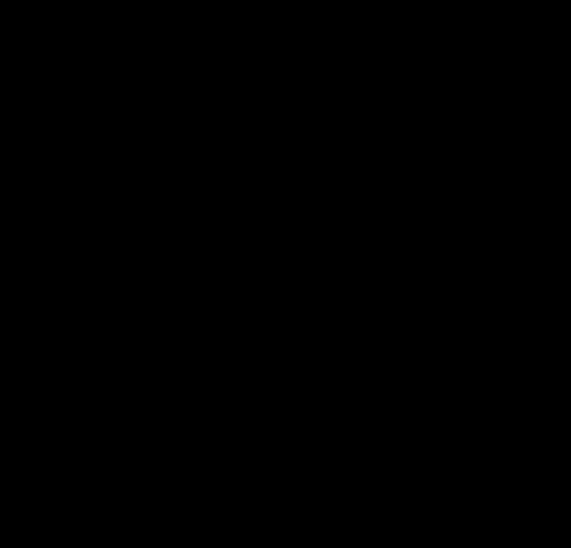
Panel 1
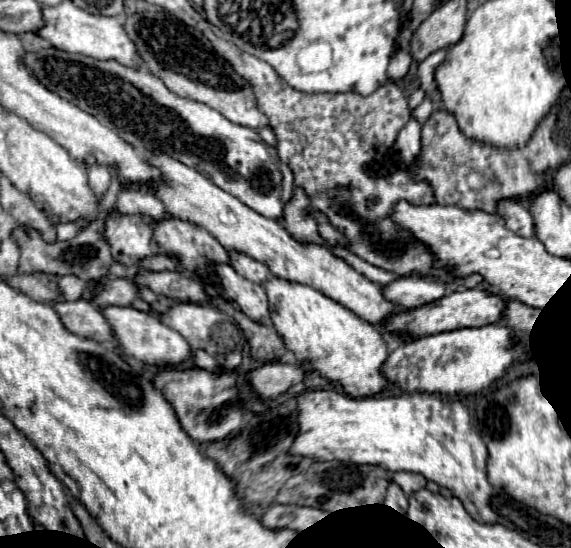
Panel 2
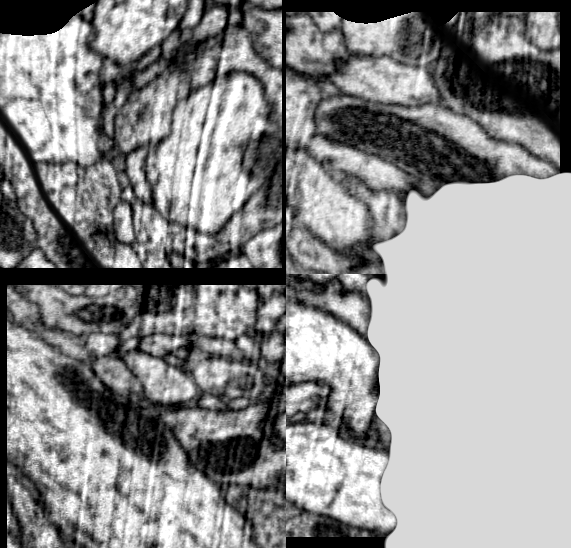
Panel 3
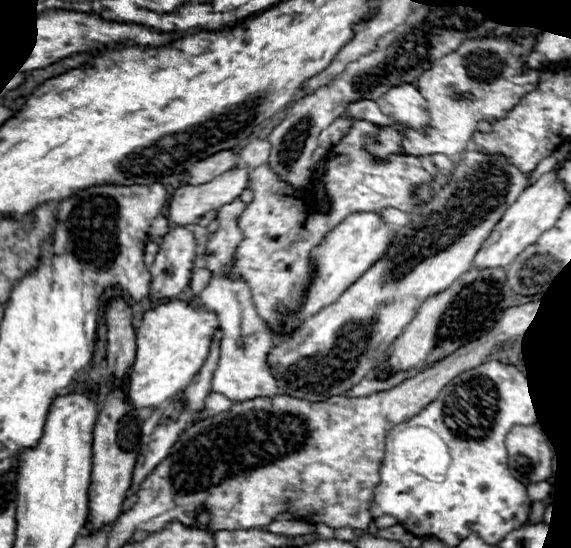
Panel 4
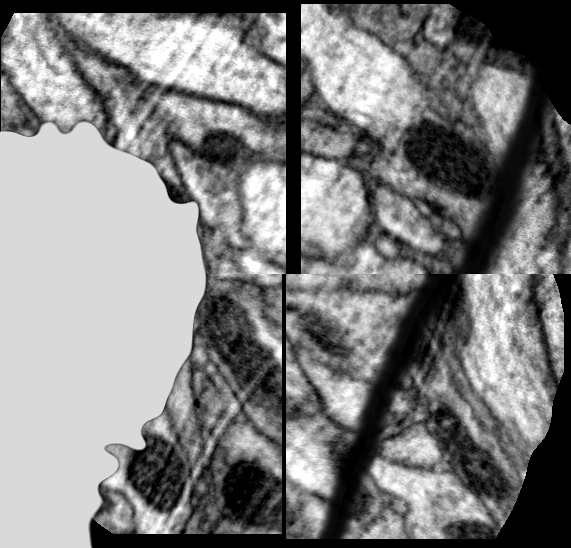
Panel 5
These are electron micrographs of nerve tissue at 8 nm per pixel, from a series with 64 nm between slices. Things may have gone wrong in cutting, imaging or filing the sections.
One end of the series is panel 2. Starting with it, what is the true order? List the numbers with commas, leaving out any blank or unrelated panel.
2, 3, 4, 5

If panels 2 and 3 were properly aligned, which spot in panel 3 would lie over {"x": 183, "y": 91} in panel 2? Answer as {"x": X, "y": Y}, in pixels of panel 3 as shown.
{"x": 502, "y": 135}

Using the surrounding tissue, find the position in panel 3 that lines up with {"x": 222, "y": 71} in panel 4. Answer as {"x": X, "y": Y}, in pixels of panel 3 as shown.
{"x": 20, "y": 408}

